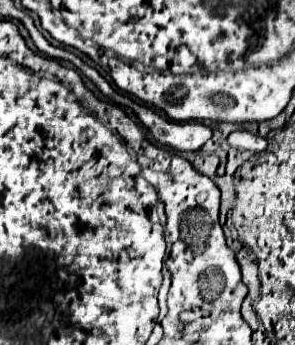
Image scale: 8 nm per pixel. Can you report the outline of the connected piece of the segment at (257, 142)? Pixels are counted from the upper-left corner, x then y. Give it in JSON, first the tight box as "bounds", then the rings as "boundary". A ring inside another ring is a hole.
{"bounds":[228,131,266,153],"boundary":[[[234,131],[228,135],[228,145],[234,149],[242,149],[242,151],[252,151],[252,153],[262,153],[266,149],[266,139],[248,133],[248,131]]]}

